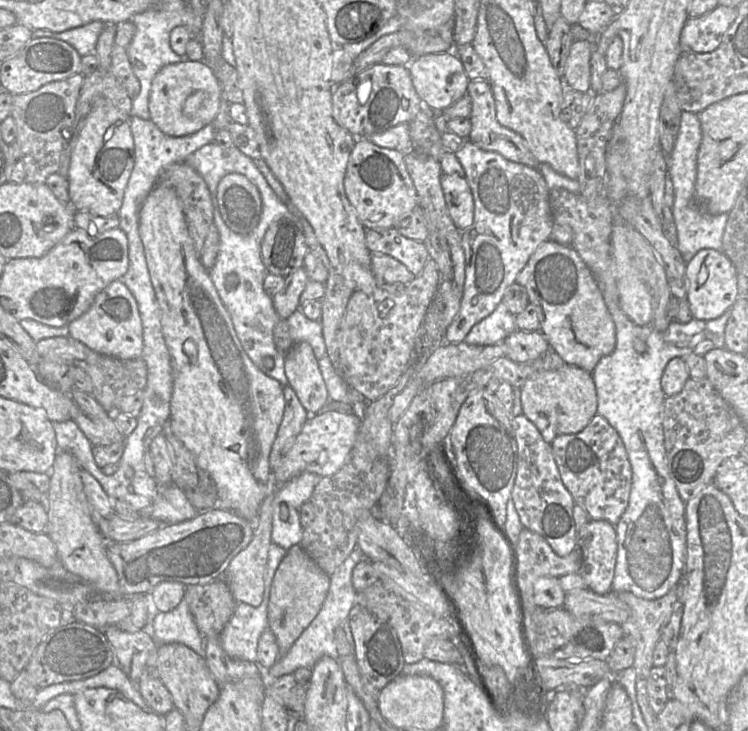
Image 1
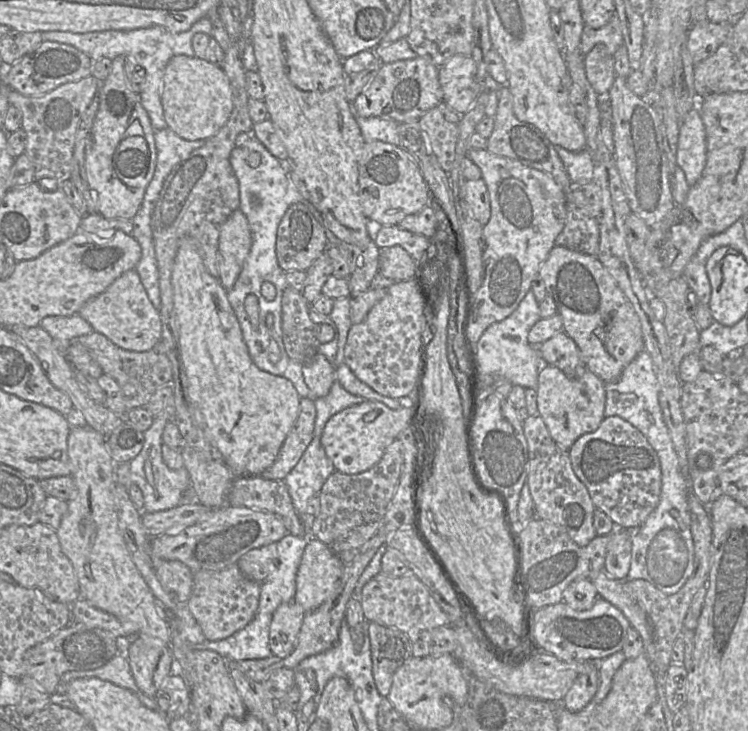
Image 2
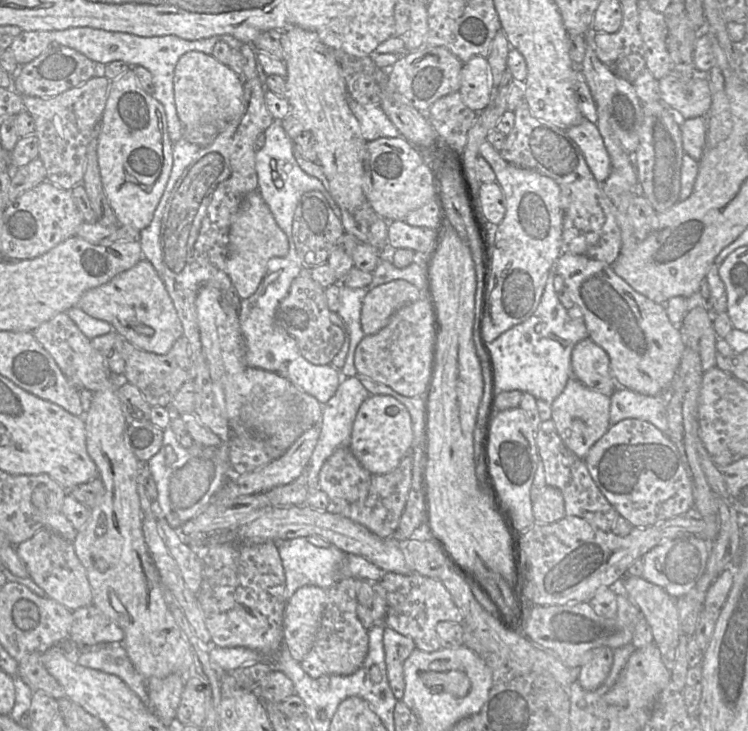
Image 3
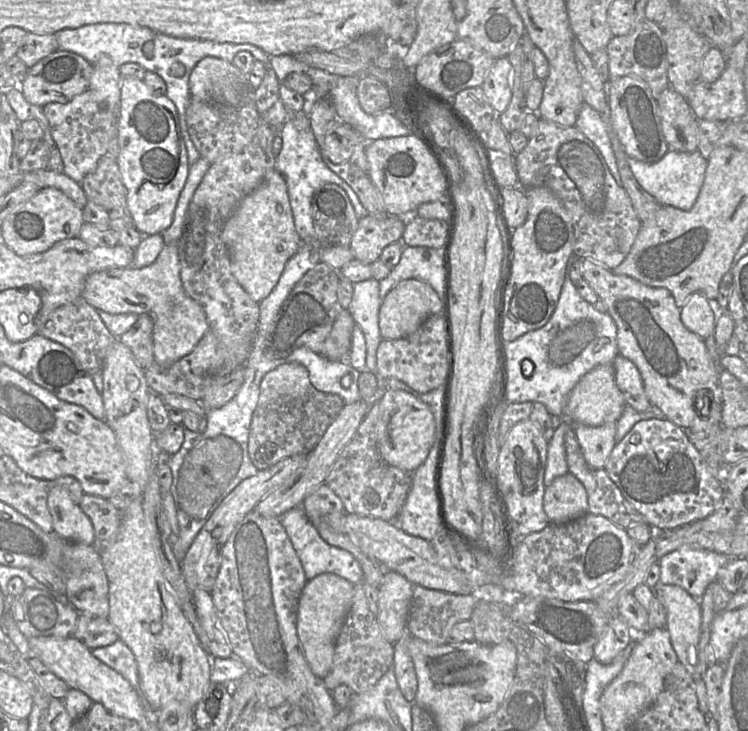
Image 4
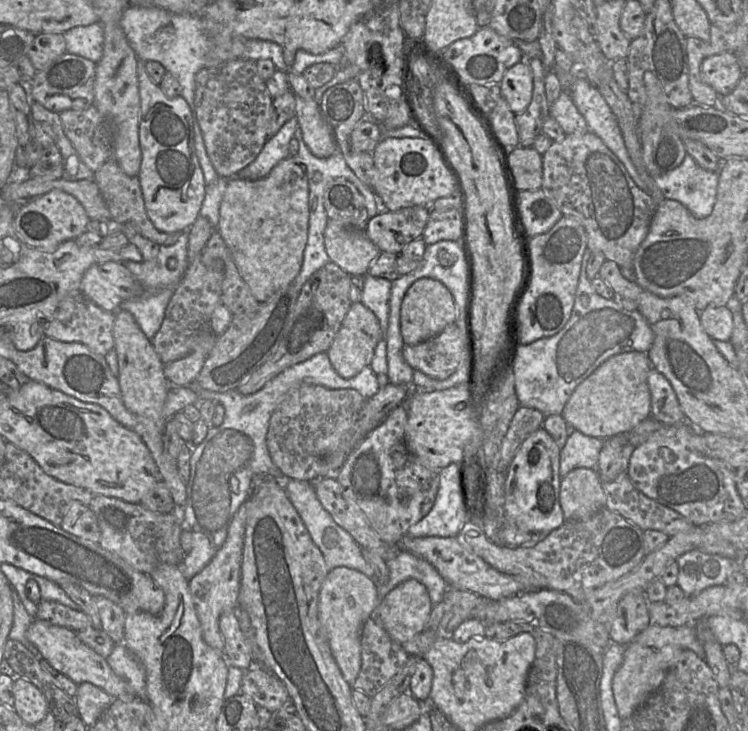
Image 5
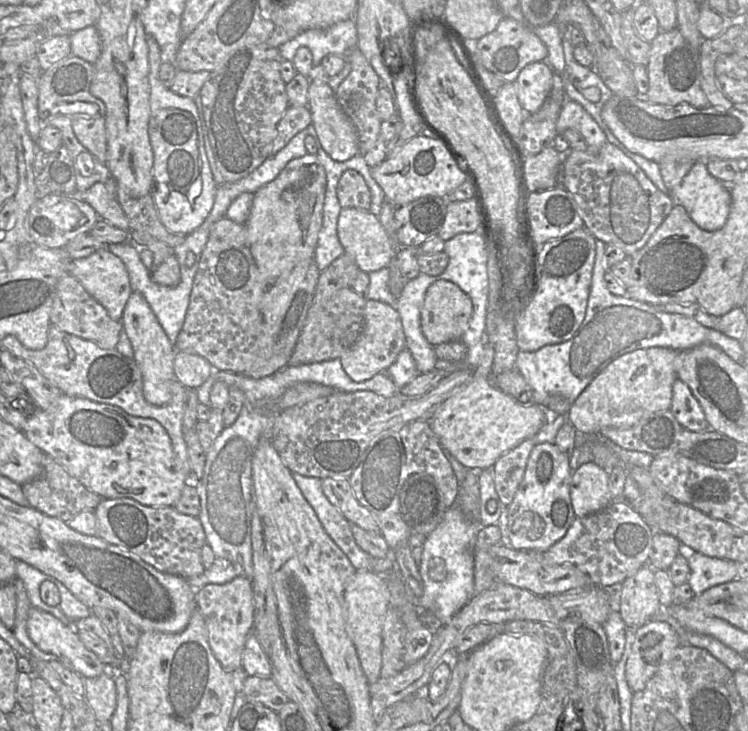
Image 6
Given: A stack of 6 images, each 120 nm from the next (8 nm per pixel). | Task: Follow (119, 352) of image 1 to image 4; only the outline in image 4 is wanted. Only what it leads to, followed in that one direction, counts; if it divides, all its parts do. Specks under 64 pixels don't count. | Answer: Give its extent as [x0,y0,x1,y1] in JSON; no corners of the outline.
[81,245,209,368]

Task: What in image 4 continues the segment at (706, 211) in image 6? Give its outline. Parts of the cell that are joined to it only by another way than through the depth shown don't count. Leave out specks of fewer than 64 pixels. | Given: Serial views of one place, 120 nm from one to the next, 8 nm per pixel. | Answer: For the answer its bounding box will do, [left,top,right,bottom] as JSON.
[627,151,708,210]

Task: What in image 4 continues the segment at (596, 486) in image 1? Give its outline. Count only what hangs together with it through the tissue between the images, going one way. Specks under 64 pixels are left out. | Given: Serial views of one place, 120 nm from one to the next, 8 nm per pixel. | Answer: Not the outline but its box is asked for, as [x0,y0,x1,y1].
[604,417,726,530]

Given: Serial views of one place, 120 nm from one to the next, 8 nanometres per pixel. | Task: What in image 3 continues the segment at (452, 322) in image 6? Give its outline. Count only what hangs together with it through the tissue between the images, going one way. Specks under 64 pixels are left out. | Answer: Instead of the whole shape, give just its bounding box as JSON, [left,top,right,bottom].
[361,280,430,335]

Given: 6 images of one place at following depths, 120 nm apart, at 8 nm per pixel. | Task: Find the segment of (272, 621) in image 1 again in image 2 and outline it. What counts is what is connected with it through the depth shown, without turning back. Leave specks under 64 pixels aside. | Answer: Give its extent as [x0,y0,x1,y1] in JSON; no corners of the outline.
[293,538,344,613]

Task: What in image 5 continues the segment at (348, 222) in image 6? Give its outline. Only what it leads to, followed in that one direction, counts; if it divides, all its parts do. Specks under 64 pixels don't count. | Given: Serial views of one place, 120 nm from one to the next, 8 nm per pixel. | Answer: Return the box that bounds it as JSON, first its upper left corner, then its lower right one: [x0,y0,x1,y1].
[324,220,381,275]

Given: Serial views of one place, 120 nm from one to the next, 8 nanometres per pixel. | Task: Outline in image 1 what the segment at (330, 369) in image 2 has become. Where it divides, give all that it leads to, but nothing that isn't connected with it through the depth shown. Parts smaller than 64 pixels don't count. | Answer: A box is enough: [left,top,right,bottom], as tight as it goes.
[283,342,329,415]

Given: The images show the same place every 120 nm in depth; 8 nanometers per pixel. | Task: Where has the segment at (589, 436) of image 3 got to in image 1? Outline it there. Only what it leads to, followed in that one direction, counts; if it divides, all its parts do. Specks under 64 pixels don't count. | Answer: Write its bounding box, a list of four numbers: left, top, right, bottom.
[518,366,598,444]

